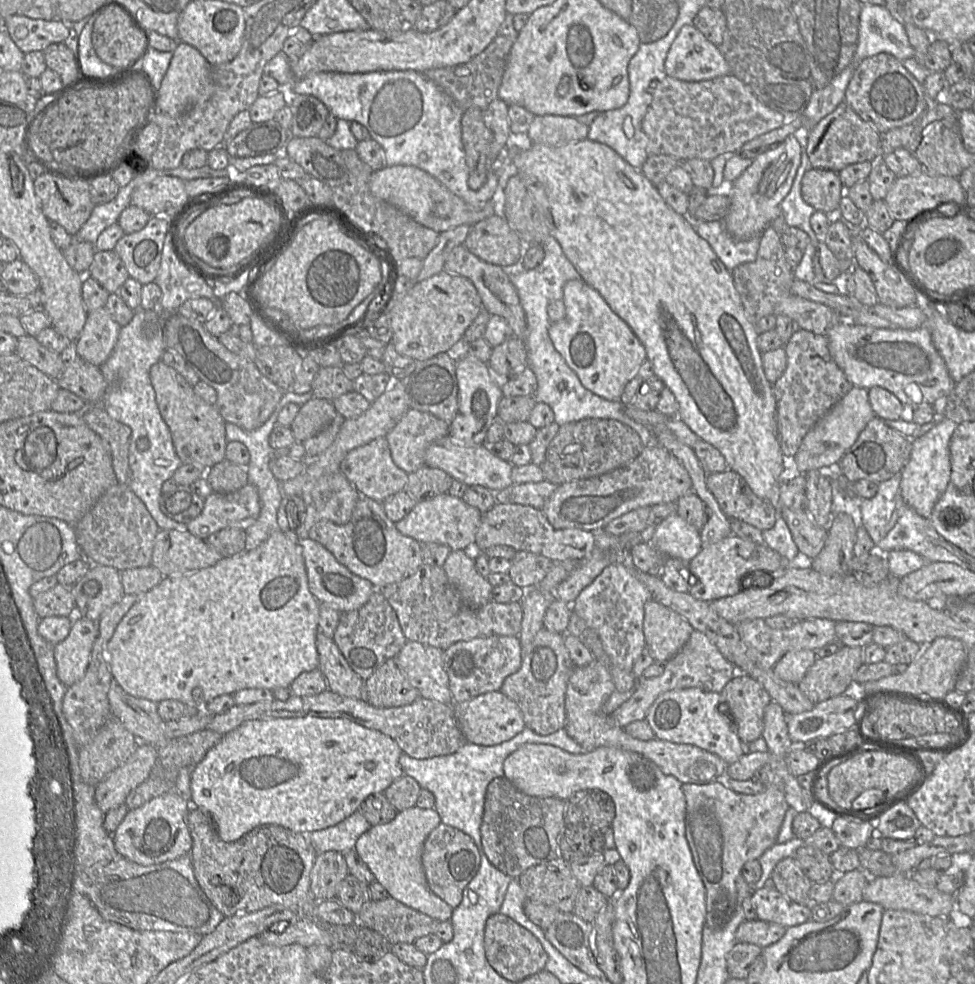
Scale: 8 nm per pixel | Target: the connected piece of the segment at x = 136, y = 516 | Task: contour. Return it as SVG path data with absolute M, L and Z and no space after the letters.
M116 483L108 488L76 524L76 541L82 551L82 557L91 565L111 566L118 571L151 566L154 540L160 530L145 504L128 485Z

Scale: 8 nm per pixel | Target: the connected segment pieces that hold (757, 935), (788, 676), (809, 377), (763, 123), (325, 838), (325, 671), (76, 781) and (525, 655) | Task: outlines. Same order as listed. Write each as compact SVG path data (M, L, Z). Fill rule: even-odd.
M759 919L745 920L739 925L735 937L737 943L750 943L764 948L779 941L786 930L786 927L776 923L769 923Z
M793 650L784 654L772 669L778 678L798 685L817 658L813 650Z
M797 329L783 348L787 366L772 388L777 402L777 432L781 451L787 459L792 459L807 432L855 386L832 358L826 335Z
M733 75L699 82L687 82L666 76L651 89L651 102L642 121L648 137L648 154L669 155L679 162L689 159L711 161L722 154L735 154L745 143L786 124L784 116L763 103L748 86Z
M355 811L334 826L302 834L307 835L317 854L327 851L345 853L355 847L357 839L370 827L361 812Z
M319 624L316 648L319 659L318 668L326 679L327 689L346 697L364 699L364 681L350 667L333 638L328 638L322 632L319 632Z
M80 769L74 770L73 788L76 811L74 892L86 896L103 919L134 930L189 932L200 935L212 933L225 917L199 886L194 876L190 854L148 866L126 859L116 851L113 834L109 834L104 829L105 814L96 804L95 787L83 781Z
M543 627L530 644L521 647L520 668L505 678L499 691L516 703L525 727L536 734L548 735L565 725L565 693L575 667L564 645L564 634Z

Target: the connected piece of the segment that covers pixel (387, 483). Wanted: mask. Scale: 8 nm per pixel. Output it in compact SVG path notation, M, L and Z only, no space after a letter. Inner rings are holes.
M385 437L352 449L340 464L340 472L353 484L360 495L383 502L388 496L406 489L408 474L393 461Z

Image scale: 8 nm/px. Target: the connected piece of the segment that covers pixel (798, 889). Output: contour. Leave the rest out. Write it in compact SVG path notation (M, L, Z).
M787 857L774 867L771 877L775 889L786 898L804 904L812 881L805 875L794 857Z

